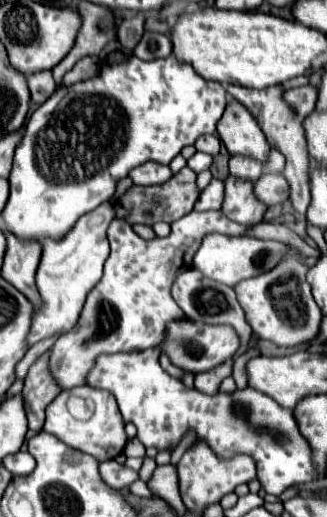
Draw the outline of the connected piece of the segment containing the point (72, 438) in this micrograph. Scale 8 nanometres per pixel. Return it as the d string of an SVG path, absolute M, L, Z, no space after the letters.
M78 386L62 390L46 408L44 430L74 450L86 452L98 460L112 460L124 452L128 436L124 432L124 420L118 412L116 400L110 392L92 386Z

